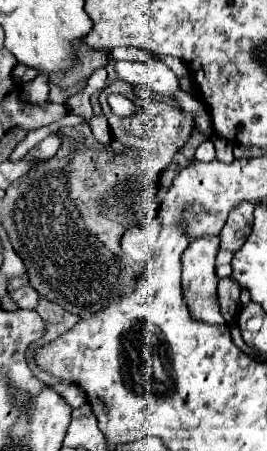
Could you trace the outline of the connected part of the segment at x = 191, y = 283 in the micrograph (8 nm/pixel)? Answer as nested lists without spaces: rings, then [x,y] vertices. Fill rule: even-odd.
[[[210,235],[210,237],[200,237],[200,239],[192,241],[182,255],[182,289],[184,289],[184,297],[188,301],[188,309],[194,319],[204,321],[204,323],[212,323],[212,325],[226,323],[224,317],[220,315],[218,301],[216,301],[218,275],[216,275],[214,263],[216,263],[218,249],[220,249],[220,237]]]

